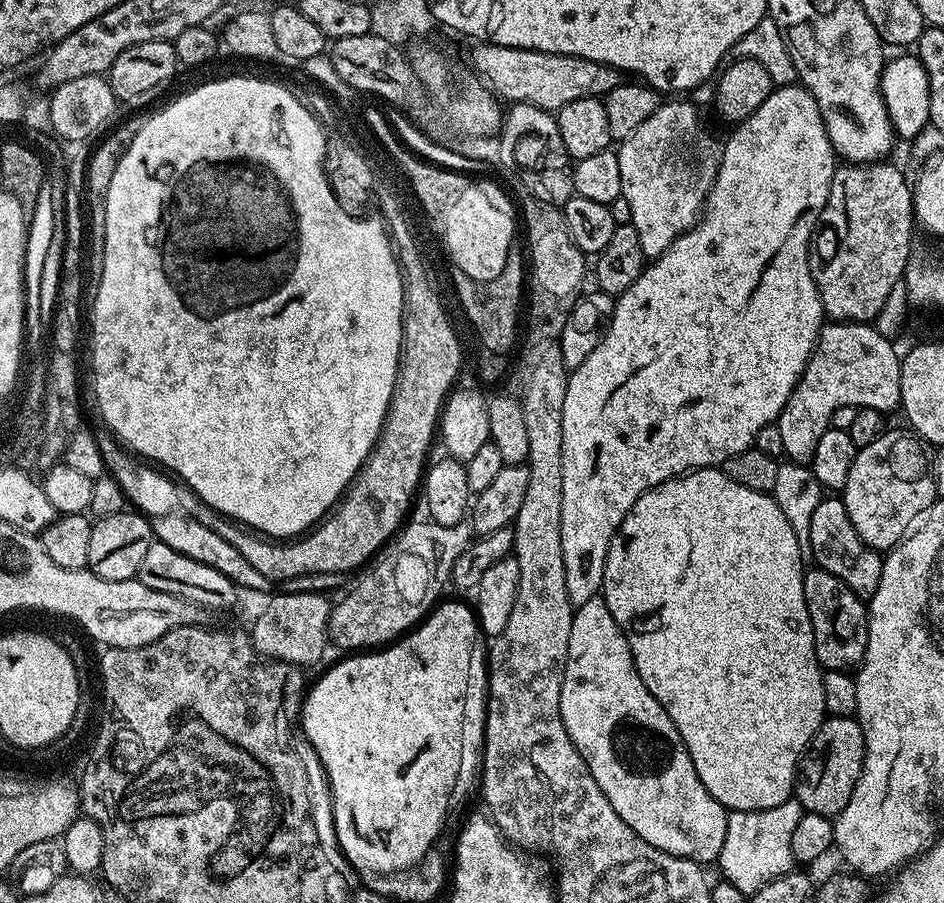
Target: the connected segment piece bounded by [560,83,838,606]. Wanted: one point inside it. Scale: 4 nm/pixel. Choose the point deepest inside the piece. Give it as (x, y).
(716, 364)

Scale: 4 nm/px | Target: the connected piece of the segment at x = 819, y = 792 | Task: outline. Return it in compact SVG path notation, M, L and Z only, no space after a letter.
M828 716L812 735L796 769L794 796L804 812L829 818L840 815L854 794L854 786L864 772L864 729L850 716Z

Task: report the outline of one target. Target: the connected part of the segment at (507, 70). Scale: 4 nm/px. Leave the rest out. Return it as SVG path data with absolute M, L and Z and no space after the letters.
M480 46L473 54L476 68L488 79L487 87L501 101L510 100L515 104L533 104L538 108L559 110L578 98L594 96L603 98L608 89L613 87L613 69L606 64L593 60L583 60L577 56L563 56L549 52L535 52L525 48L497 48Z

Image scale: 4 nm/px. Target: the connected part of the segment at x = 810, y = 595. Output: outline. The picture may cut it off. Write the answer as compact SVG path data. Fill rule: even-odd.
M815 566L805 571L804 597L812 619L814 650L821 669L839 672L863 664L868 645L868 609L865 601L856 596L846 582Z

